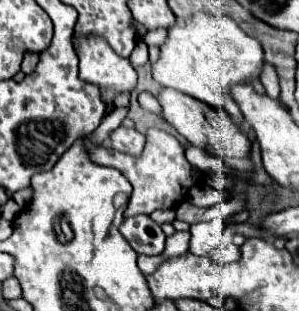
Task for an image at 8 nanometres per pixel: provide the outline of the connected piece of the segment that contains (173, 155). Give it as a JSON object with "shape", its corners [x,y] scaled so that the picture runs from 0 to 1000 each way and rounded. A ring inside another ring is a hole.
{"shape":[[[505,412],[492,424],[492,469],[465,508],[331,469],[331,476],[304,482],[304,514],[358,521],[358,534],[405,547],[411,566],[438,585],[445,624],[431,637],[418,695],[505,688],[512,675],[532,675],[532,669],[579,669],[625,637],[625,617],[645,598],[639,527],[619,514],[619,489],[612,489],[605,463],[592,457],[585,437],[572,437],[545,418],[525,418],[525,412]]]}

